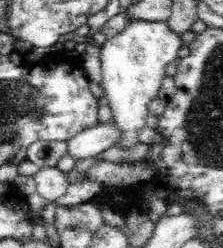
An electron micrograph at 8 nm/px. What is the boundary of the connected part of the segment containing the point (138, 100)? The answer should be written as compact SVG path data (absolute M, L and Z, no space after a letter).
M133 17L120 33L108 37L101 45L101 85L112 110L112 120L120 130L117 147L130 149L139 144L139 132L147 126L146 120L151 115L148 105L157 99L162 79L166 77L166 65L179 59L178 50L182 46L180 35L168 27L167 21L144 21Z

